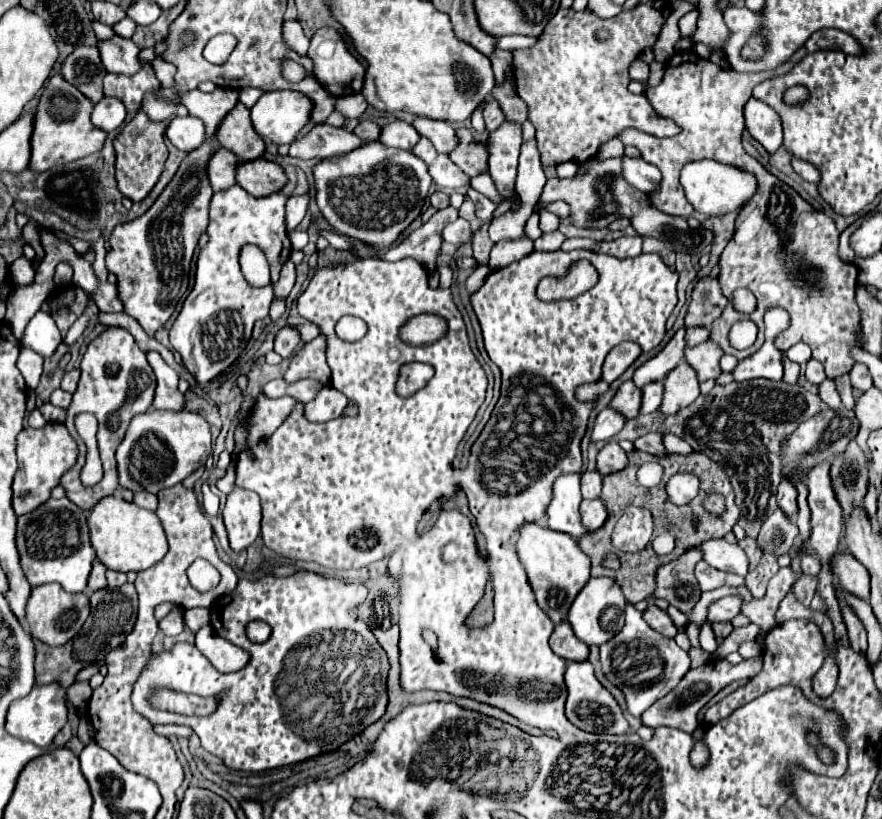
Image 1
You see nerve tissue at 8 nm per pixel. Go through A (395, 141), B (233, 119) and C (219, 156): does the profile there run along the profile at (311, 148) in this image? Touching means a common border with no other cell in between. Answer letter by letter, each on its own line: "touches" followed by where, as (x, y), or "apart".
A: apart
B: apart
C: apart

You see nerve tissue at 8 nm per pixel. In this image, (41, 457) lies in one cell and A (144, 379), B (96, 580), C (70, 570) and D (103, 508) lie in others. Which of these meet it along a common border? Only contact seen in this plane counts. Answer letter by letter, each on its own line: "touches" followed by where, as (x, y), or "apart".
A: touches (77, 449)
B: apart
C: touches (34, 509)
D: apart

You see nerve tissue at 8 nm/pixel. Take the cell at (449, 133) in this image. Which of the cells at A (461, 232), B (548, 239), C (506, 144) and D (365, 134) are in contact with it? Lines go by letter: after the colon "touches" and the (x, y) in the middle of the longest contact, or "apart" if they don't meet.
A: apart
B: apart
C: apart
D: apart

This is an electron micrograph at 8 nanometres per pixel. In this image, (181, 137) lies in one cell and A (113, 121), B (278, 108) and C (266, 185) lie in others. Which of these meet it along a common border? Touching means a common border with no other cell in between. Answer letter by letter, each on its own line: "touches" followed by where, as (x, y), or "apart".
A: apart
B: apart
C: apart

